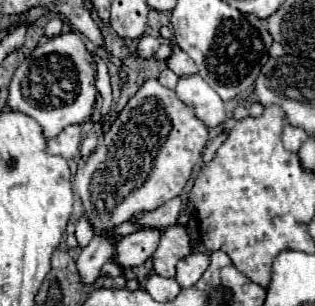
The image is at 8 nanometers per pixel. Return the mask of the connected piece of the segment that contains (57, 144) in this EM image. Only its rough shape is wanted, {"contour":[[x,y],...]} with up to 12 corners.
{"contour":[[82,124],[64,128],[46,142],[48,154],[66,160],[80,148]]}

